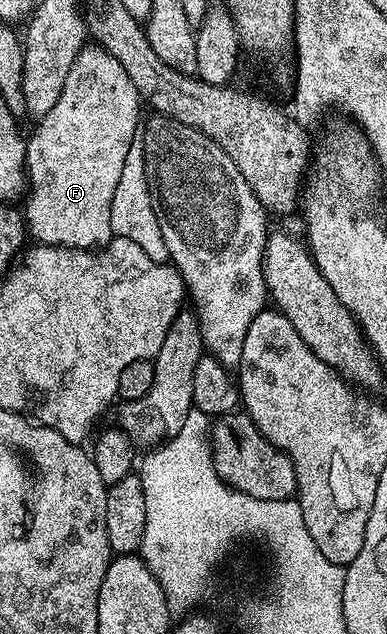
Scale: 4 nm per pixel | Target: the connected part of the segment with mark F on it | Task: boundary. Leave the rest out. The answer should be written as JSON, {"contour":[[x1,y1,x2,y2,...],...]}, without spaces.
{"contour":[[85,45,70,68,54,108,38,119,36,131,26,138,27,190,22,213,27,233,31,237,33,234,37,243,92,252,112,241,110,204,114,200,114,188,118,188,118,176,122,176,122,164,126,164,126,152,130,152,138,138,136,125,140,122,140,106,140,93,134,88,130,76,126,76,126,68,122,68,122,64,118,64,103,46]]}

